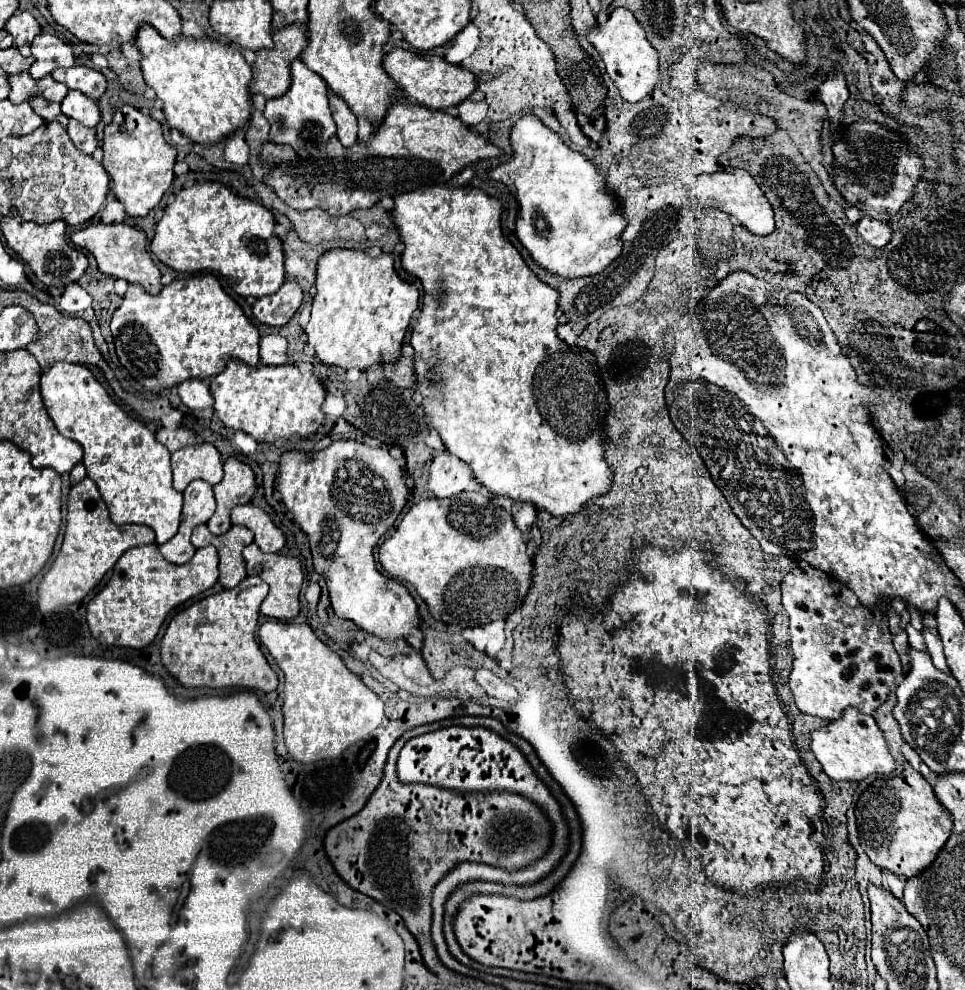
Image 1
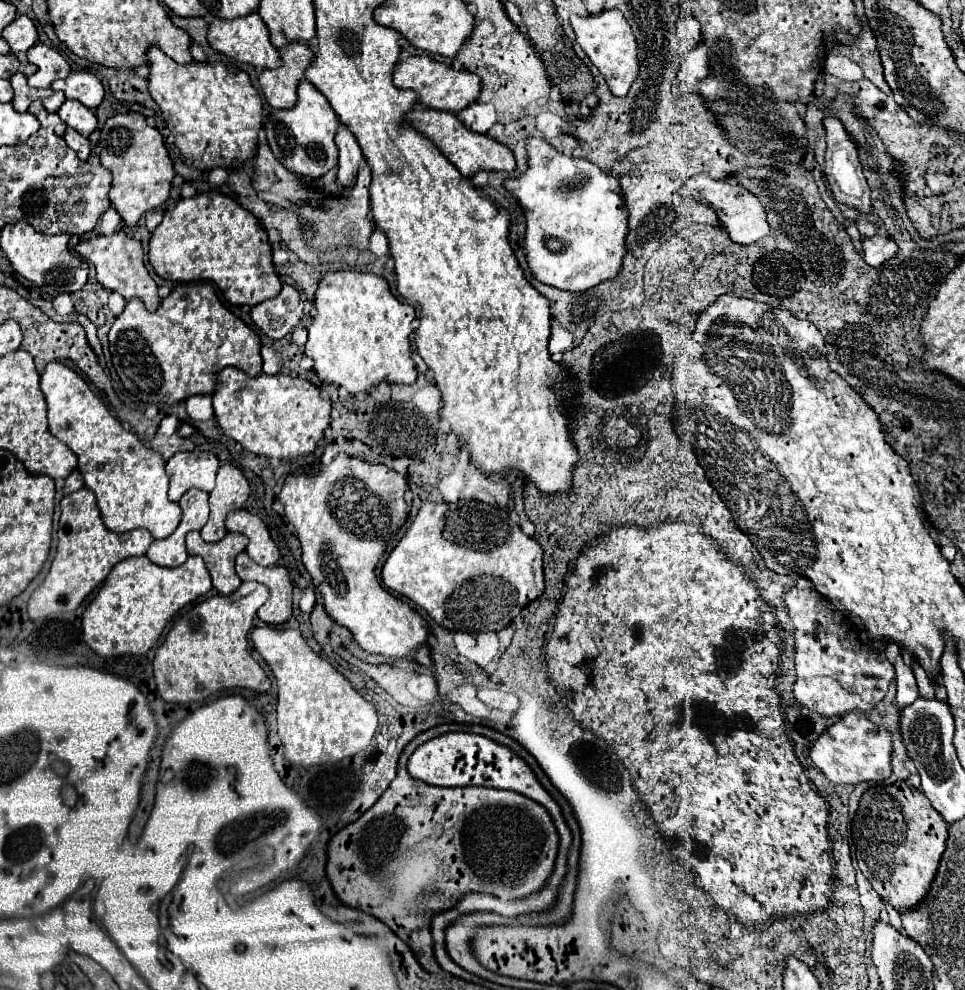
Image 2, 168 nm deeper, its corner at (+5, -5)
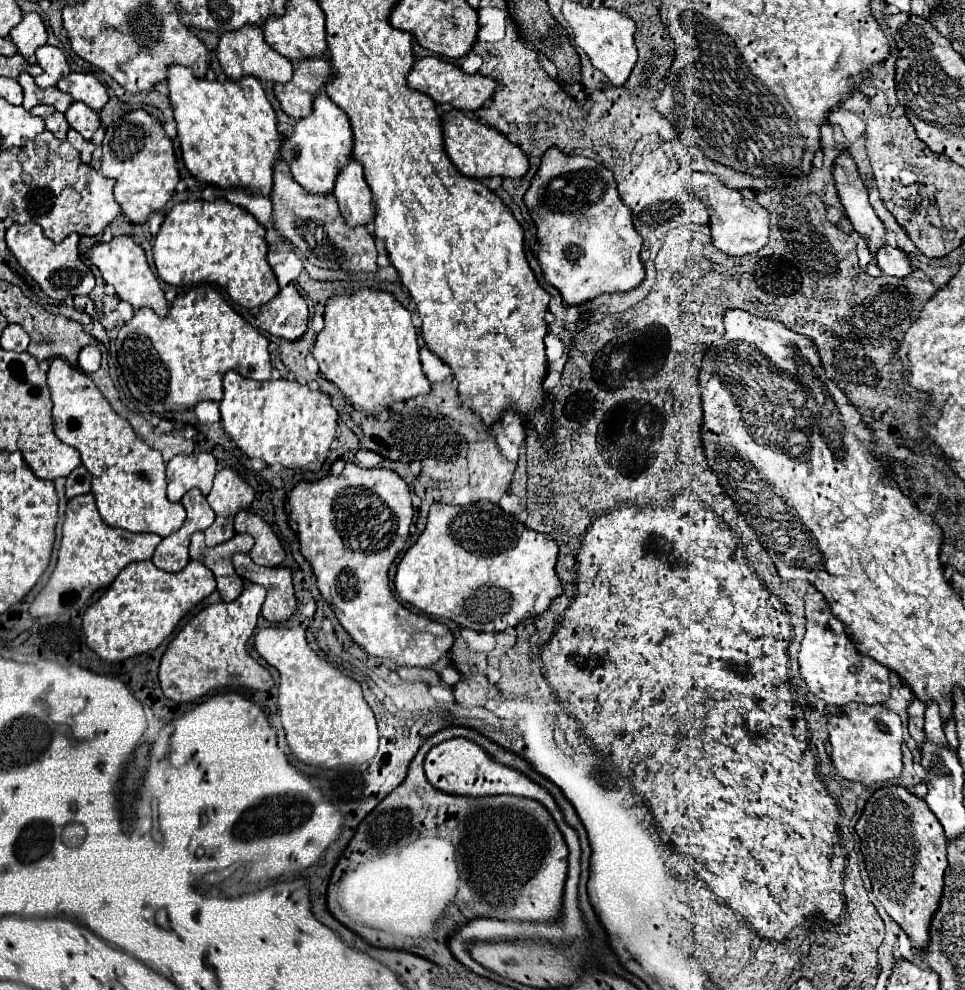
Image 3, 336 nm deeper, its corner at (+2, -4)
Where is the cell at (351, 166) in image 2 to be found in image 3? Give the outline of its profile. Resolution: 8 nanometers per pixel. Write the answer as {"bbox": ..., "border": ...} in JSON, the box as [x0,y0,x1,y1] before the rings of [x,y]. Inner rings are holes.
{"bbox":[335,158,373,226],"border":[[[351,158],[351,162],[339,174],[335,184],[335,198],[347,226],[367,226],[373,220],[373,194],[363,178],[363,168],[355,158]]]}

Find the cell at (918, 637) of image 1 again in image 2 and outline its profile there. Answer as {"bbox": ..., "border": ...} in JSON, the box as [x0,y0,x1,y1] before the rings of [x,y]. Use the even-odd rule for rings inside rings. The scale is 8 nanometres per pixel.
{"bbox":[910,657,934,697],"border":[[[914,657],[910,659],[910,667],[912,667],[914,675],[916,675],[920,695],[922,695],[922,697],[932,697],[932,695],[934,695],[934,683],[932,683],[932,679],[926,675],[924,667],[920,667],[920,663],[918,663]]]}

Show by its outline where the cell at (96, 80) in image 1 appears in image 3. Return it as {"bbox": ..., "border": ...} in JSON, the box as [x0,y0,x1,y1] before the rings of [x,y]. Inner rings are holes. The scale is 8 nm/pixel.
{"bbox":[57,74,107,112],"border":[[[69,74],[57,83],[59,90],[71,94],[73,100],[85,102],[99,112],[107,104],[107,90],[93,74]]]}

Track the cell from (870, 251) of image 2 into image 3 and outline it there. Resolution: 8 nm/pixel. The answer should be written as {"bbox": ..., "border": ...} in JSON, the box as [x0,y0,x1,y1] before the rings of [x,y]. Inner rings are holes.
{"bbox":[877,246,911,278],"border":[[[883,246],[877,252],[877,266],[883,270],[883,274],[895,278],[905,278],[907,274],[911,274],[911,264],[907,254],[893,246]]]}

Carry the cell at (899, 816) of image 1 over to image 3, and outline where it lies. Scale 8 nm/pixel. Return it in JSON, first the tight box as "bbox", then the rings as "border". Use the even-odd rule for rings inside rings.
{"bbox":[855,786,947,952],"border":[[[883,786],[869,798],[855,830],[861,838],[861,852],[873,884],[875,898],[881,902],[885,912],[903,928],[913,948],[919,952],[925,950],[929,944],[929,924],[943,896],[943,872],[947,868],[947,838],[943,834],[943,828],[939,826],[939,820],[935,818],[935,814],[931,814],[929,806],[915,794],[907,792],[901,786]]]}

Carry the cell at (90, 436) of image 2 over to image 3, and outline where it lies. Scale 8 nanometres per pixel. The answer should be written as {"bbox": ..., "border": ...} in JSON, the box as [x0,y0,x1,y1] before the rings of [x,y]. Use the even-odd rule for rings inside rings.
{"bbox":[47,358,185,538],"border":[[[55,358],[49,364],[47,384],[53,398],[55,436],[71,444],[81,454],[83,466],[93,474],[93,496],[105,524],[129,532],[155,532],[161,538],[179,530],[185,522],[183,504],[167,500],[165,462],[161,452],[147,446],[123,420],[113,412],[93,380],[67,360]]]}

